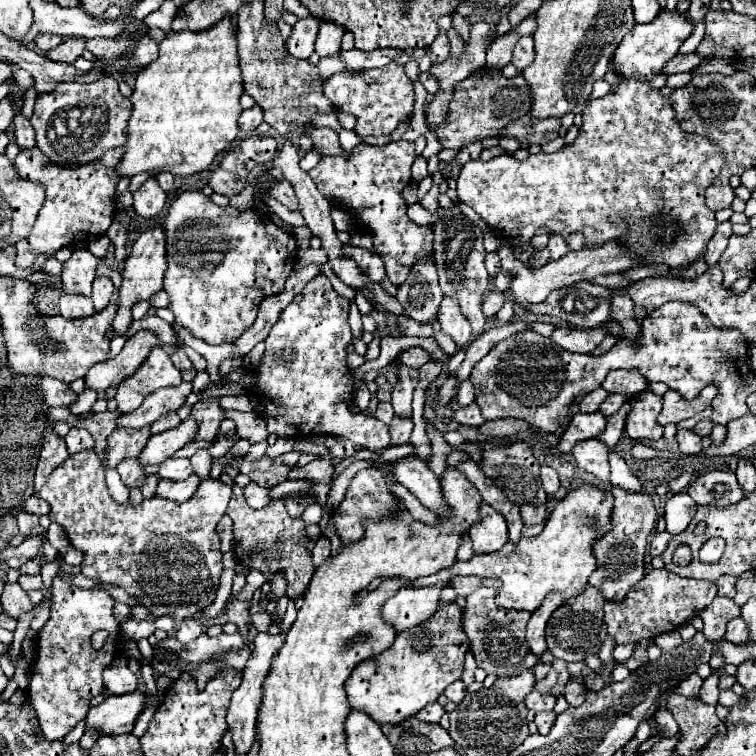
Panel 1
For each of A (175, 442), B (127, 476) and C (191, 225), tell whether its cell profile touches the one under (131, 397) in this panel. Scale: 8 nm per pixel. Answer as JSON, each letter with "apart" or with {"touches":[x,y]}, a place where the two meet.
{"A":"apart","B":"apart","C":"apart"}

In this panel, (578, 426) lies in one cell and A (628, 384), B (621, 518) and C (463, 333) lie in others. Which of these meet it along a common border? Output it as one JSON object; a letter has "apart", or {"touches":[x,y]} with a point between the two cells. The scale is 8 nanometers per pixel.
{"A":"apart","B":"apart","C":"apart"}

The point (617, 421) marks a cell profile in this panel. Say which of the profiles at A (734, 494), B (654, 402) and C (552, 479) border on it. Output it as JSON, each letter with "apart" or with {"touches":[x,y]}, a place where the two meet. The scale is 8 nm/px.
{"A":"apart","B":{"touches":[629,413]},"C":"apart"}

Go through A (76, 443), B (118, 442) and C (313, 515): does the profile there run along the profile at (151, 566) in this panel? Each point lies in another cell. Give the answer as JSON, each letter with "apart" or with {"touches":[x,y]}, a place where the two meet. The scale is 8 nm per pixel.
{"A":{"touches":[81,451]},"B":{"touches":[102,466]},"C":"apart"}

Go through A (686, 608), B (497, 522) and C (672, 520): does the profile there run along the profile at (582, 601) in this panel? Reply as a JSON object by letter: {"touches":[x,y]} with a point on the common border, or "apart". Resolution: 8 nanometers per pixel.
{"A":{"touches":[604,620]},"B":"apart","C":"apart"}

